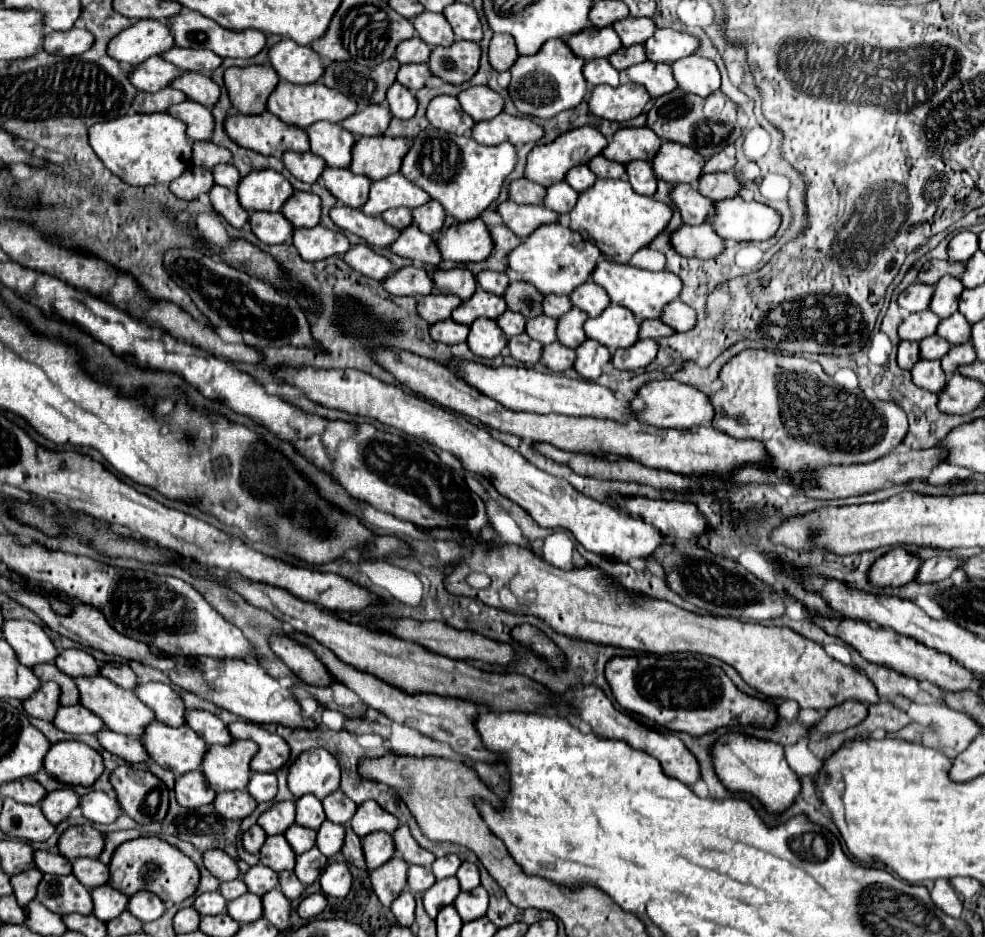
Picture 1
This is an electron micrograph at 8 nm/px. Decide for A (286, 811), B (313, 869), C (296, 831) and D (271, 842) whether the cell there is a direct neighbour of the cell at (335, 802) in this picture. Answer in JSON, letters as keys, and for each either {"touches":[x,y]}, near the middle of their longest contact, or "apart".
{"A":"apart","B":"apart","C":"apart","D":"apart"}

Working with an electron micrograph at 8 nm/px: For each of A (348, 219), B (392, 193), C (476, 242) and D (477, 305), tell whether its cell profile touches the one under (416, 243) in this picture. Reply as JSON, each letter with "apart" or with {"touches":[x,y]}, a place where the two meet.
{"A":{"touches":[395,240]},"B":"apart","C":{"touches":[436,246]},"D":"apart"}

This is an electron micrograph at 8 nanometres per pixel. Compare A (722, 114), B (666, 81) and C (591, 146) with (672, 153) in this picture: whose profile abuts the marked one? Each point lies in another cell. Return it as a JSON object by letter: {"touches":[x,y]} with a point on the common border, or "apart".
{"A":{"touches":[686,145]},"B":"apart","C":"apart"}

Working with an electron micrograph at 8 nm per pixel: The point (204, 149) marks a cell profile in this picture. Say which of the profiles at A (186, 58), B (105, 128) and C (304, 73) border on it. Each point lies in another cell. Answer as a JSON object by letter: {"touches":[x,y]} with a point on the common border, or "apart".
{"A":"apart","B":{"touches":[190,153]},"C":"apart"}

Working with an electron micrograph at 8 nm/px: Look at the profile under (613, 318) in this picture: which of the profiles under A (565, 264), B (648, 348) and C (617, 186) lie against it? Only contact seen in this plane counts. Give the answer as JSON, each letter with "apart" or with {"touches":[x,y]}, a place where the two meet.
{"A":"apart","B":{"touches":[627,346]},"C":"apart"}

